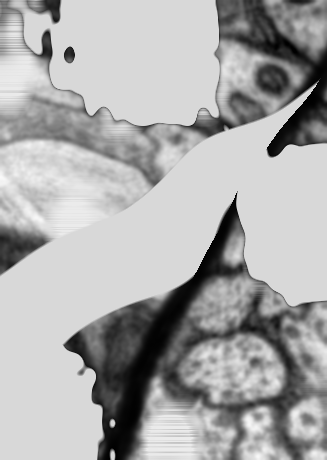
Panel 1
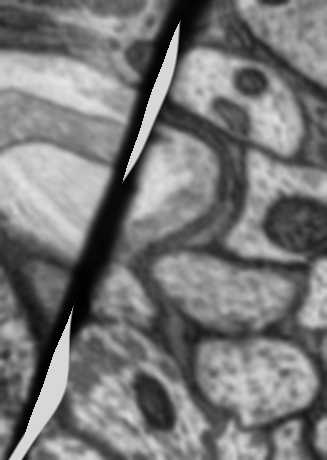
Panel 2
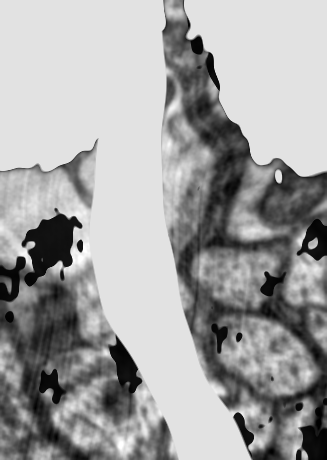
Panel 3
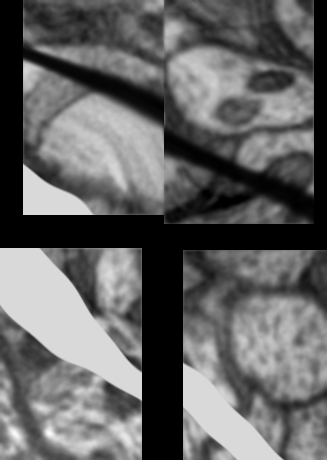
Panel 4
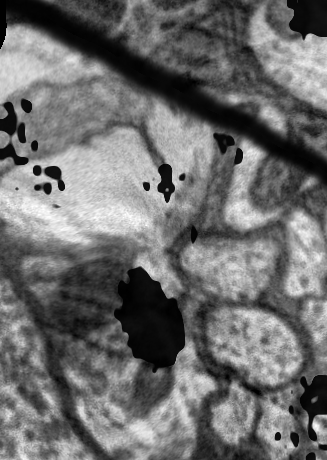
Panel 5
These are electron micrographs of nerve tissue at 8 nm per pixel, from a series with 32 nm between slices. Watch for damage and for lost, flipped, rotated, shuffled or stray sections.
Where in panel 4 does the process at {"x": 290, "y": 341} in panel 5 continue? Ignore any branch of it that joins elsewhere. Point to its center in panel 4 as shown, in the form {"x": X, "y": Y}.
{"x": 291, "y": 350}

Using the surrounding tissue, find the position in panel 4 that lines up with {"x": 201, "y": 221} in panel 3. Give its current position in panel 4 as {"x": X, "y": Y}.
{"x": 204, "y": 188}

